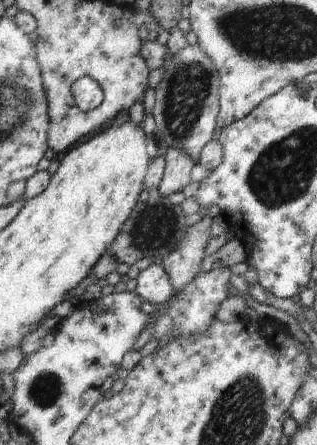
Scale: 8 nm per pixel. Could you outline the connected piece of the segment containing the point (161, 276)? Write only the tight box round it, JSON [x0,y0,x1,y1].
[135,264,173,305]

